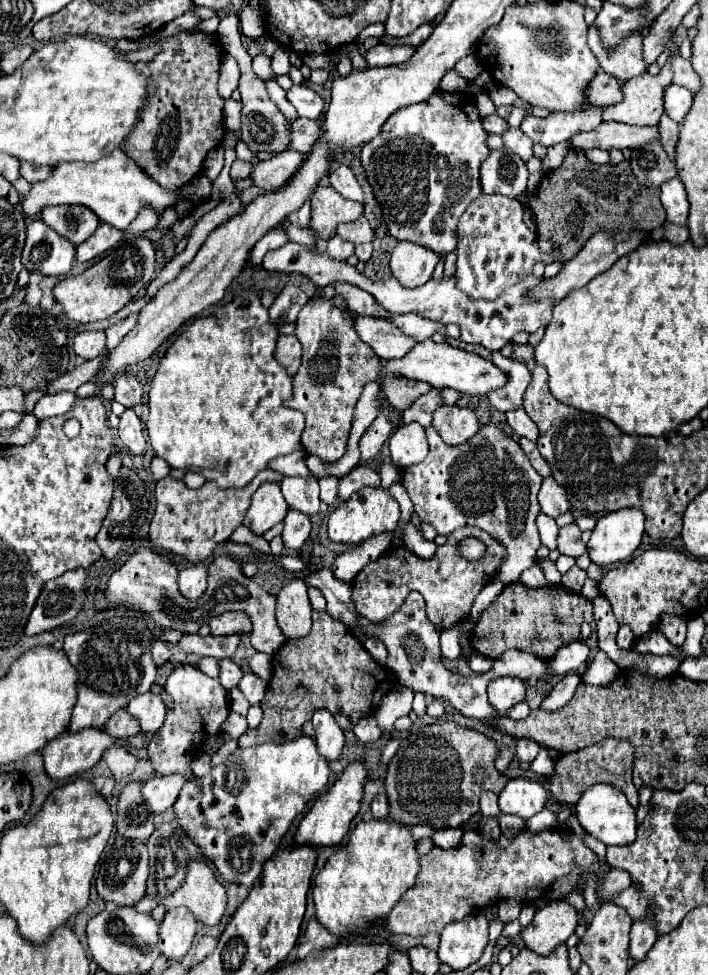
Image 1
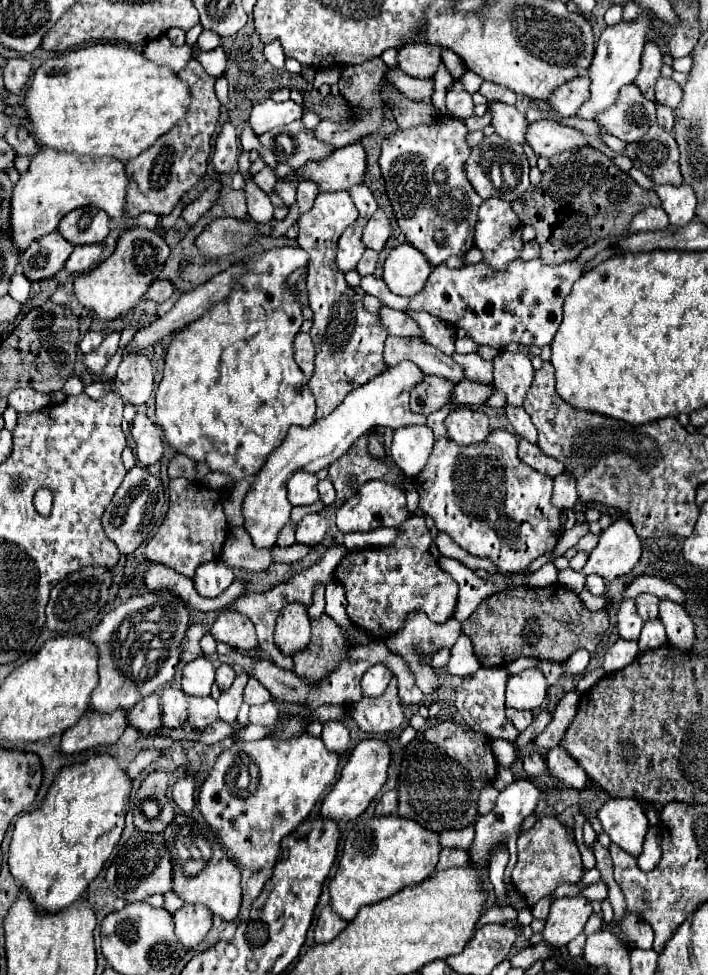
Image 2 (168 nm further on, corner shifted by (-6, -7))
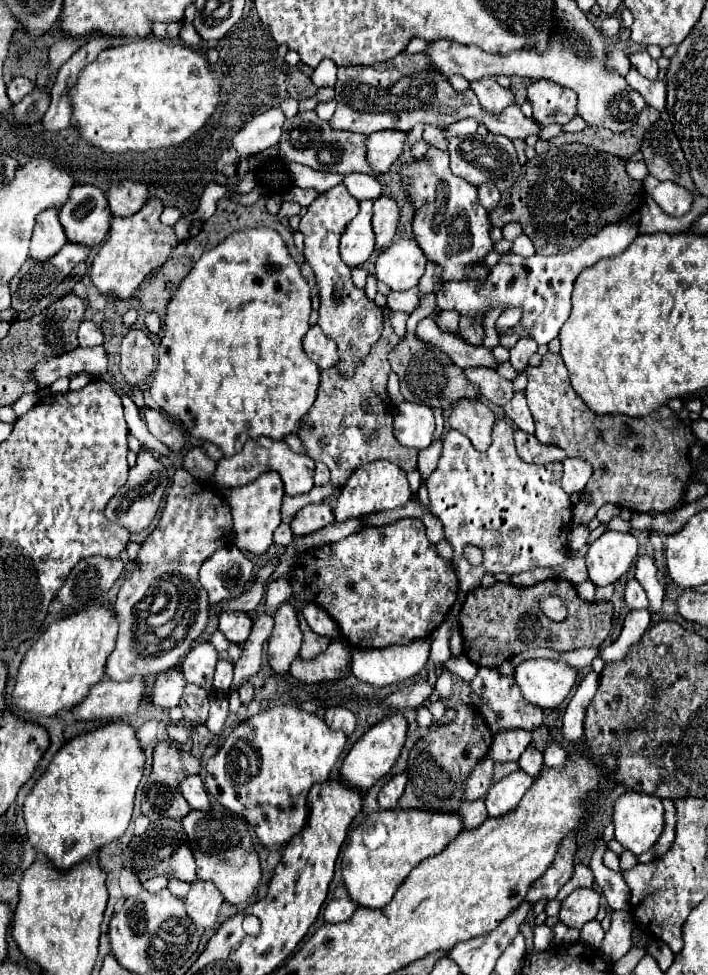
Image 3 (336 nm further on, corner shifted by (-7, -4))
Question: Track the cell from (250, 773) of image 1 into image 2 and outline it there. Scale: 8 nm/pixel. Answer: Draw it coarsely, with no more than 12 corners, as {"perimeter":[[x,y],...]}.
{"perimeter":[[307,732],[233,742],[199,810],[261,870],[335,778]]}

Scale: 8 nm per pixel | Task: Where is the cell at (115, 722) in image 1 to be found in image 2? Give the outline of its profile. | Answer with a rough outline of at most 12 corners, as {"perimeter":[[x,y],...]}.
{"perimeter":[[157,694],[145,696],[129,710],[129,724],[153,734],[161,722]]}

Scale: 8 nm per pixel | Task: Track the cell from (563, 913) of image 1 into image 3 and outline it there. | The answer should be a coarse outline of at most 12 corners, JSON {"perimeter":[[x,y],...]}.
{"perimeter":[[576,889],[562,901],[560,923],[580,929],[596,917],[596,889]]}

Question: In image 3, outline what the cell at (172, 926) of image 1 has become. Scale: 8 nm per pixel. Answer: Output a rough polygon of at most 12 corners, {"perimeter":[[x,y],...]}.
{"perimeter":[[194,881],[186,913],[198,929],[212,929],[222,903],[208,881]]}

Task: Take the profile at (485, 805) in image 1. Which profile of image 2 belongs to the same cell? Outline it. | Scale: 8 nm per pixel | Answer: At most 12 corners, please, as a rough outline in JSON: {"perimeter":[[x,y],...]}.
{"perimeter":[[487,784],[477,802],[477,814],[487,814],[495,806],[499,792]]}

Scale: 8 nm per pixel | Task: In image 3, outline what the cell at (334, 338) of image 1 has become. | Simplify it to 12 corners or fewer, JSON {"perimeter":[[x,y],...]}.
{"perimeter":[[320,193],[300,221],[318,277],[318,325],[350,379],[384,331],[382,309],[338,255],[358,201]]}

